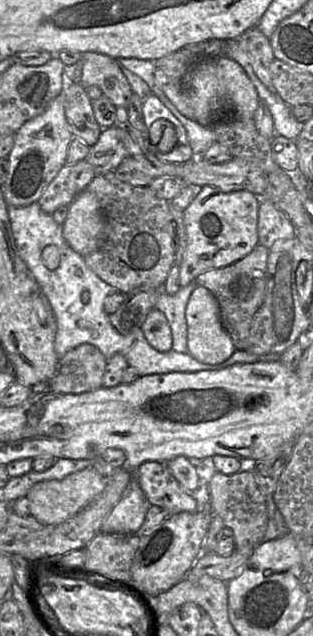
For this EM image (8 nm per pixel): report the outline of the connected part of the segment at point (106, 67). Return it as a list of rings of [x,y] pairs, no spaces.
[[[96,52],[81,53],[80,83],[86,89],[97,85],[116,107],[128,107],[132,88],[118,60]]]

